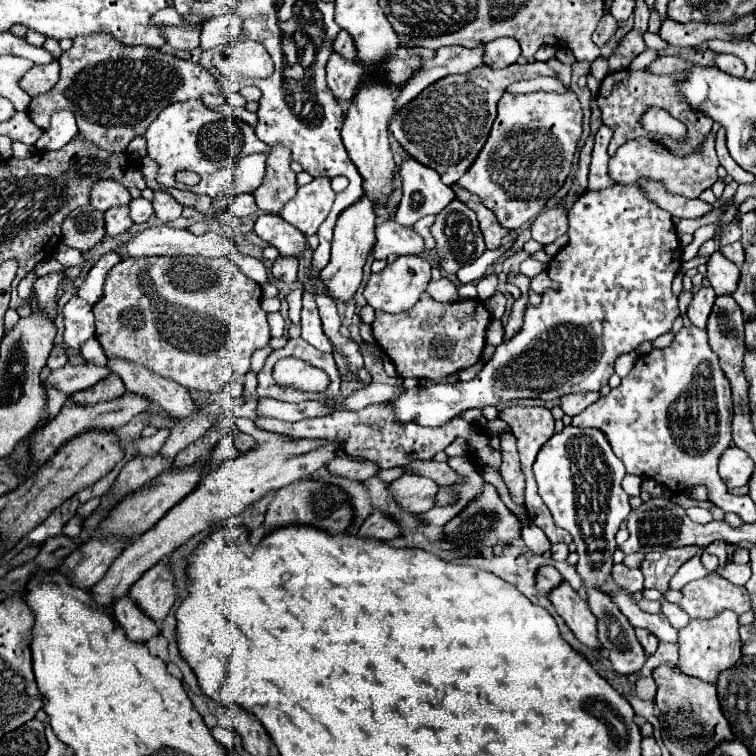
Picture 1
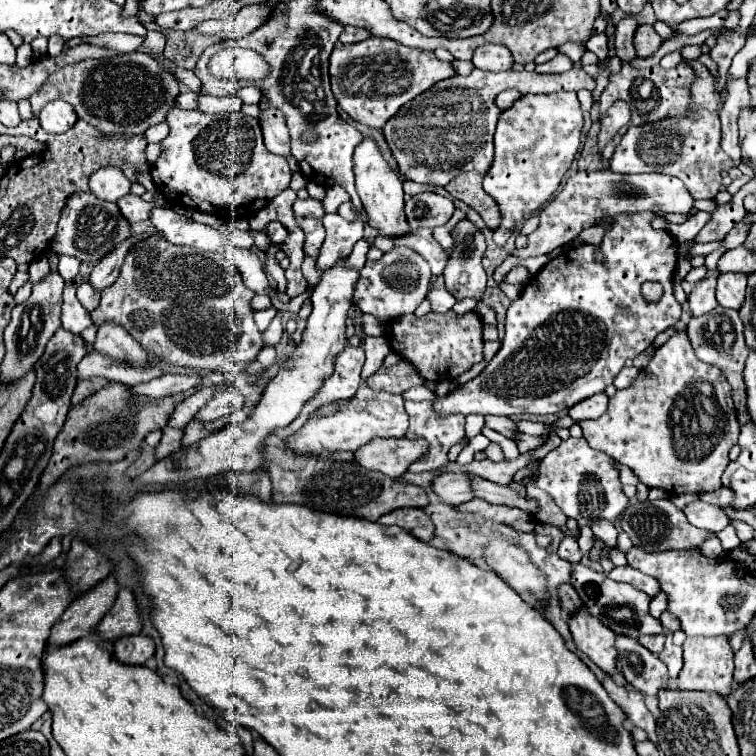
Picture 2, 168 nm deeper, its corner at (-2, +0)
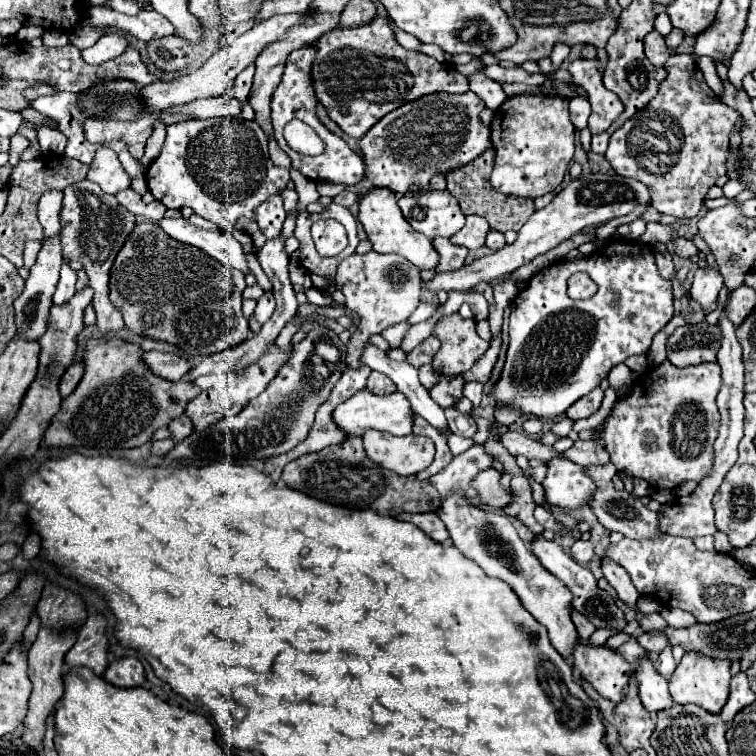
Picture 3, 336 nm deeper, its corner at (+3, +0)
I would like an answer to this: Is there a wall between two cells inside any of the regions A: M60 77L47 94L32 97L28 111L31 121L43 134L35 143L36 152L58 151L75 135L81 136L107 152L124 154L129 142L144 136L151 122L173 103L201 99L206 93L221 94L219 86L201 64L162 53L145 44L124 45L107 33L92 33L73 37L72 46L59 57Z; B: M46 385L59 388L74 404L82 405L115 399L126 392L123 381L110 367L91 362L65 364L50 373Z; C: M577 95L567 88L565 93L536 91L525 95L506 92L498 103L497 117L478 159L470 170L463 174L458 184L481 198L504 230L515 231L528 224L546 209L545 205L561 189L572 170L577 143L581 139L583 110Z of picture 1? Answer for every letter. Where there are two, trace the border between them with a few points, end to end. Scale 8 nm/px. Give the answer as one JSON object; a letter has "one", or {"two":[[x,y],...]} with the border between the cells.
{"A":{"two":[[43,130],[49,124],[49,117],[56,110],[68,109],[74,117],[78,133]]},"B":{"two":[[112,372],[91,386],[76,390],[69,396]]},"C":"one"}

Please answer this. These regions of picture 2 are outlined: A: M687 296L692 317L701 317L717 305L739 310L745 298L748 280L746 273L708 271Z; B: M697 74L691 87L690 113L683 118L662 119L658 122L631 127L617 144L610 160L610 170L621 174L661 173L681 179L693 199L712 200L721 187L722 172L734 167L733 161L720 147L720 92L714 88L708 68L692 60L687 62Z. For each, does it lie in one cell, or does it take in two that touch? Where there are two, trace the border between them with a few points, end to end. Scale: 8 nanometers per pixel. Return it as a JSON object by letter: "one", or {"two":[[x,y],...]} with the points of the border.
{"A":{"two":[[720,274],[716,278],[715,284],[715,298],[718,303]]},"B":"one"}

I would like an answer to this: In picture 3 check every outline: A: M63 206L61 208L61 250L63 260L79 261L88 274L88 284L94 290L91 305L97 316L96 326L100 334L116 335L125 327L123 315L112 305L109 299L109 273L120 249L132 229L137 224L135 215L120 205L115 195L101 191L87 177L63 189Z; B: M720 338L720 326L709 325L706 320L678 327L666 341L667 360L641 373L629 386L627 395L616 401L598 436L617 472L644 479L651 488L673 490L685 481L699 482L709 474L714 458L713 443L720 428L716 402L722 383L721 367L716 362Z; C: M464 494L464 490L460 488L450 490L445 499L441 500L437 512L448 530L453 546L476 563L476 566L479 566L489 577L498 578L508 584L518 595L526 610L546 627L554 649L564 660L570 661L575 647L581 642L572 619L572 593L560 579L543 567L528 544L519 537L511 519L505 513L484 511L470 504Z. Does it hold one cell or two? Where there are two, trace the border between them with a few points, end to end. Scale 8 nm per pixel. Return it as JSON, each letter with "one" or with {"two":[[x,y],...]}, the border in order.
{"A":"one","B":{"two":[[667,360],[681,367],[700,364],[706,361],[715,362]]},"C":"one"}

